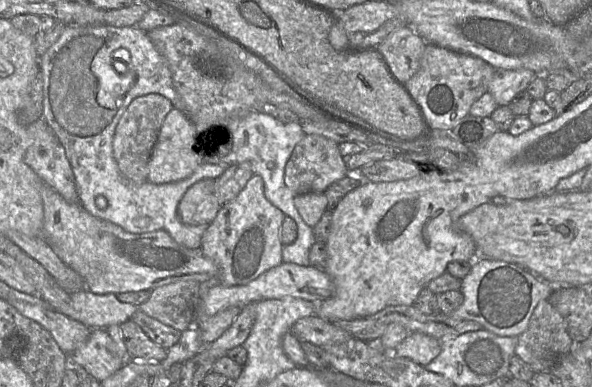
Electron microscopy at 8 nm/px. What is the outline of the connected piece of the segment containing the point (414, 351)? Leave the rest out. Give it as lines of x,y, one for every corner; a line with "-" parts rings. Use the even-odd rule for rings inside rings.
414,332
408,334
392,353
398,357
409,358
425,367
440,354
441,350
442,345
439,339

